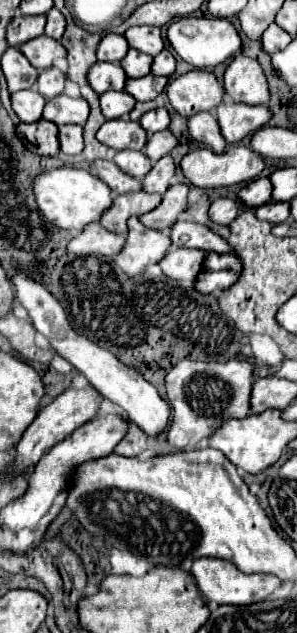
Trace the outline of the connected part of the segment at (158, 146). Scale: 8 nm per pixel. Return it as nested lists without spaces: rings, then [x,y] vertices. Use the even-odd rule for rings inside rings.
[[[169,129],[165,131],[159,131],[159,133],[153,133],[149,135],[147,139],[147,145],[145,145],[145,155],[155,163],[157,159],[161,159],[163,155],[171,153],[171,149],[177,145],[177,139],[173,137],[173,133]]]

